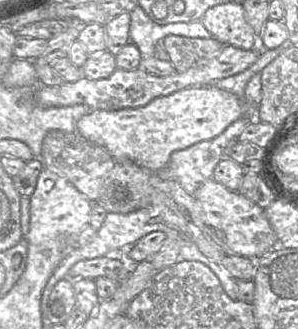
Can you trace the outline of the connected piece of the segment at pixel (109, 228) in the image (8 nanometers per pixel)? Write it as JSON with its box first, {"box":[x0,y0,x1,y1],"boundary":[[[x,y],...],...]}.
{"box":[42,205,239,310],"boundary":[[[152,205],[127,214],[108,212],[102,226],[97,231],[94,239],[85,246],[75,249],[65,259],[63,259],[58,265],[58,267],[55,269],[42,292],[42,310],[43,304],[47,301],[53,287],[58,281],[68,278],[69,270],[77,262],[100,257],[125,259],[128,256],[128,252],[131,249],[131,245],[135,244],[145,235],[154,231],[162,231],[166,234],[167,237],[175,240],[178,243],[178,262],[198,261],[203,263],[208,268],[210,268],[213,273],[218,277],[226,294],[231,299],[239,301],[237,279],[226,268],[211,261],[199,251],[198,247],[192,240],[190,231],[185,224],[183,218],[175,214],[165,205]]]}

